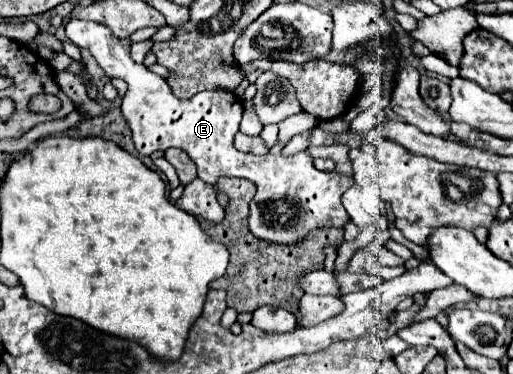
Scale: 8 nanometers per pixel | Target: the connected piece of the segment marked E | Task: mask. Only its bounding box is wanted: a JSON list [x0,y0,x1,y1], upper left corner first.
[65,18,353,244]

